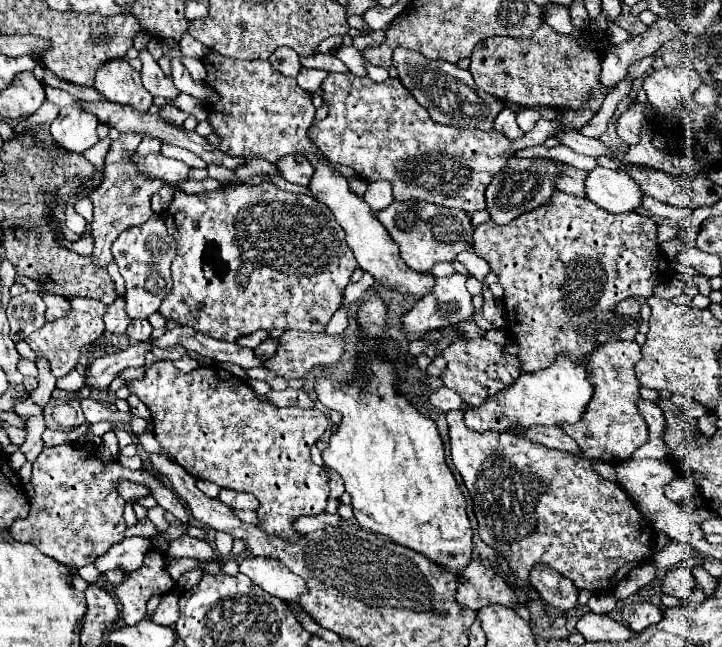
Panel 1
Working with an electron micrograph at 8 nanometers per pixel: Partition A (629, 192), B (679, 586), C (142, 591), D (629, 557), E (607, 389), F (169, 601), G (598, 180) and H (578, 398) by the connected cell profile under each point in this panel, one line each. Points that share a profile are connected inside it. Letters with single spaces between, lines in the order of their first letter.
A G
B
C
D
E
F
H

